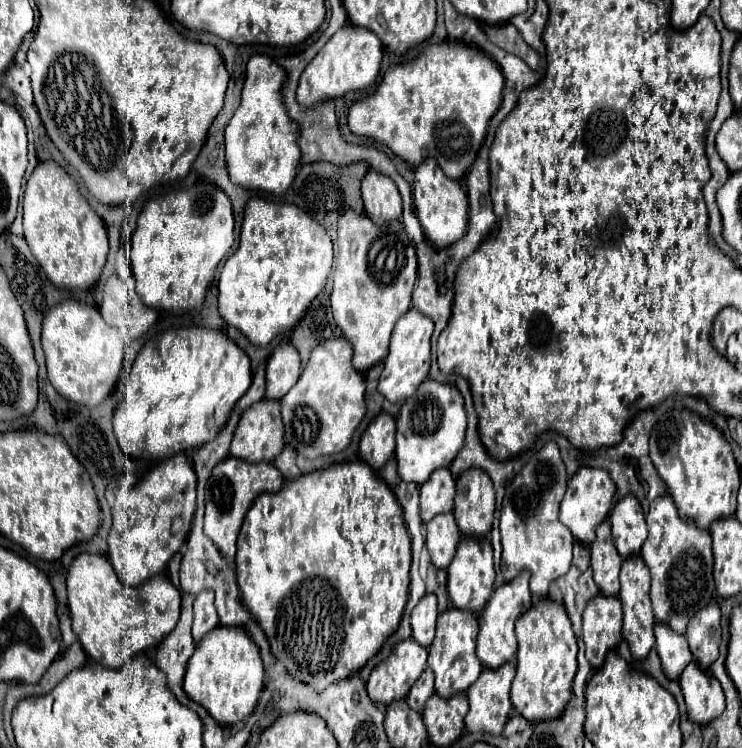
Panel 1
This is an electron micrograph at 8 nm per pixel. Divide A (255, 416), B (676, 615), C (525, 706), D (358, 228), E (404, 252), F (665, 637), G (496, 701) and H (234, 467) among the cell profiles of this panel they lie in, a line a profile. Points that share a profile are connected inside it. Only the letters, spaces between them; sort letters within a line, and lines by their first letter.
A
B
C
D E
F
G
H

